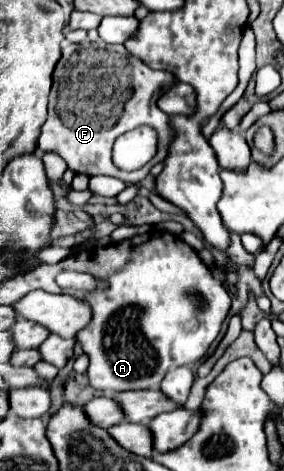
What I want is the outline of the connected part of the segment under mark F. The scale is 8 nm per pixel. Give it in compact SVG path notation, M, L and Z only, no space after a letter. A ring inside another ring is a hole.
M101 40L77 46L69 44L63 48L63 56L53 72L55 88L49 104L49 118L39 136L39 154L53 150L75 172L89 176L107 174L125 184L139 184L157 162L167 158L169 146L175 138L175 128L169 124L169 116L165 116L155 104L159 92L175 82L177 80L169 72L147 68L147 64L137 60L137 56L131 56L123 44L109 46ZM143 124L153 126L159 132L159 150L155 158L139 170L119 170L111 160L115 138Z

